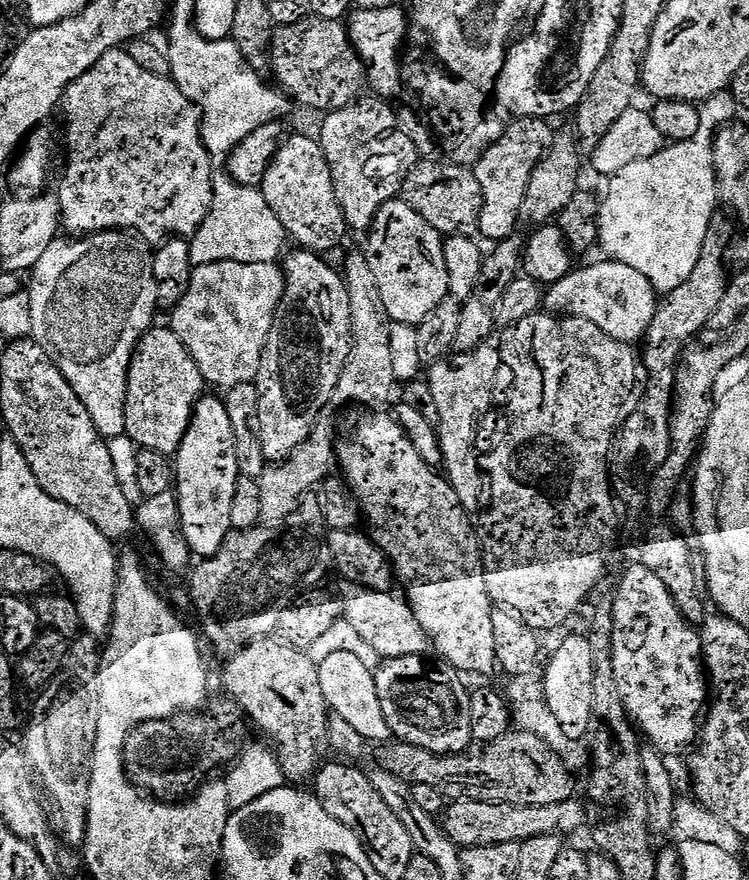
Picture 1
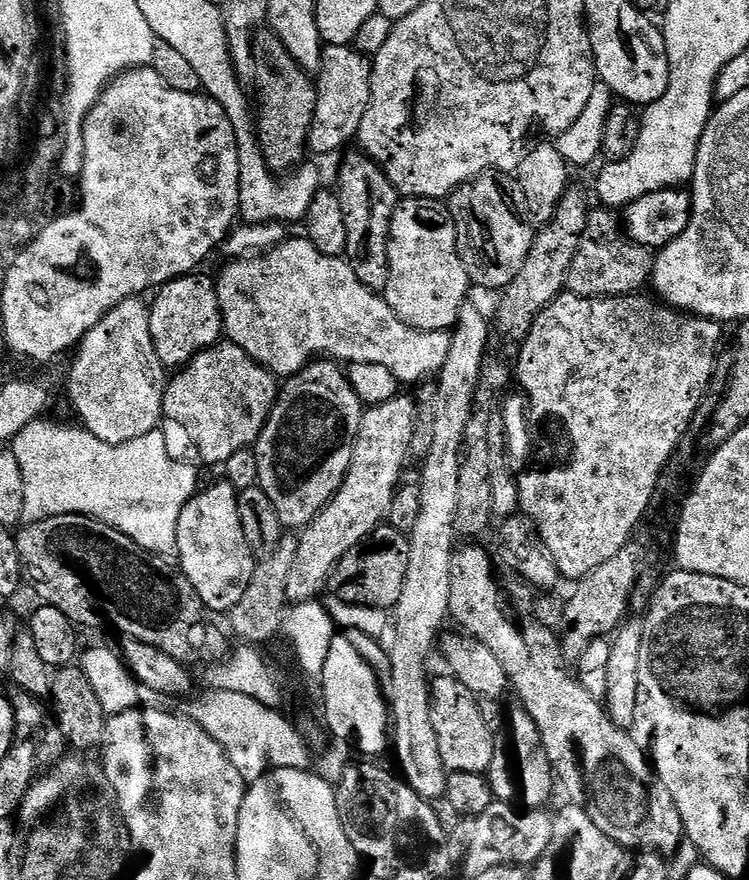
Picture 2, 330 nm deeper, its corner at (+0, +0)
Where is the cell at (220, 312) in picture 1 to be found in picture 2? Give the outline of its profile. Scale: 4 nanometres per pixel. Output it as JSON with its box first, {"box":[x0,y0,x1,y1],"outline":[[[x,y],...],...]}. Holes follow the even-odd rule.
{"box":[215,238,452,386],"outline":[[[285,238],[259,254],[233,259],[221,270],[220,276],[215,277],[220,313],[224,319],[223,335],[278,378],[301,372],[313,358],[325,354],[340,362],[386,366],[404,386],[416,386],[425,378],[435,377],[446,362],[446,354],[450,354],[452,332],[423,332],[402,322],[379,291],[371,290],[359,280],[359,271],[347,259],[322,254],[311,239],[303,239]]]}

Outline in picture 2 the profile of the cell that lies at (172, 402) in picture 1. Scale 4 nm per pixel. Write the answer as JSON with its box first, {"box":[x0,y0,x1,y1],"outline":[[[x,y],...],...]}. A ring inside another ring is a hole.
{"box":[164,342,276,465],"outline":[[[221,342],[199,352],[173,376],[164,389],[164,416],[188,431],[206,463],[223,465],[236,452],[256,444],[276,404],[275,373],[237,344]]]}

